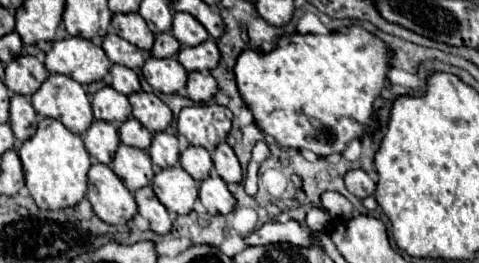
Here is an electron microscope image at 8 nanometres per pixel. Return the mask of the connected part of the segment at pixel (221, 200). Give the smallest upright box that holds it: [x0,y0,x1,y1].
[198,174,236,214]

